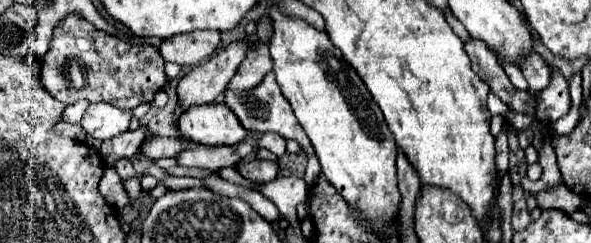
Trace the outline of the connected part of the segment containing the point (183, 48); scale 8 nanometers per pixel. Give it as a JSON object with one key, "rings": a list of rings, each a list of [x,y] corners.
{"rings":[[[196,30],[172,36],[160,46],[164,60],[180,66],[196,66],[202,60],[210,58],[220,44],[220,32]]]}

